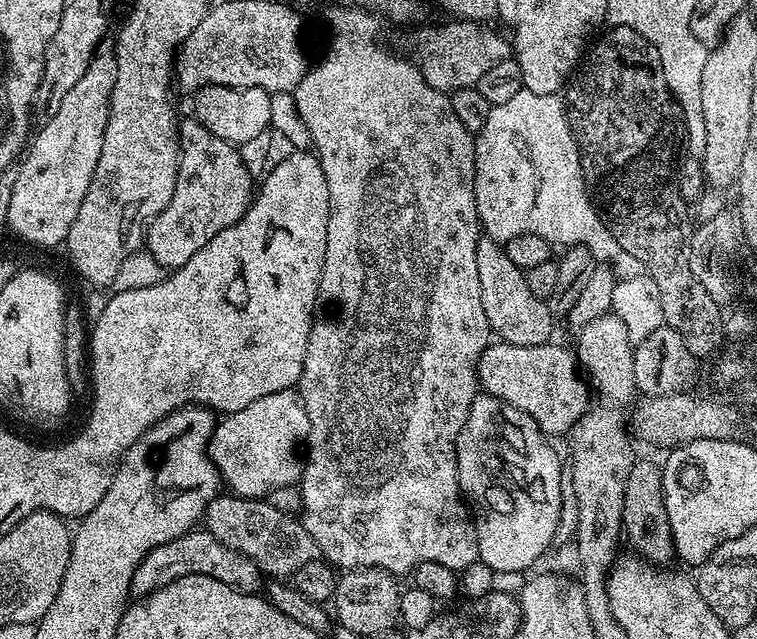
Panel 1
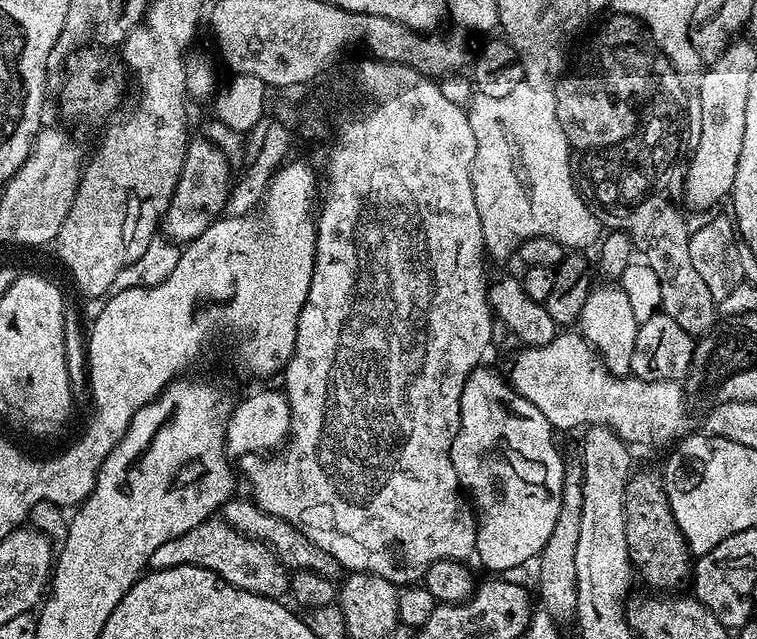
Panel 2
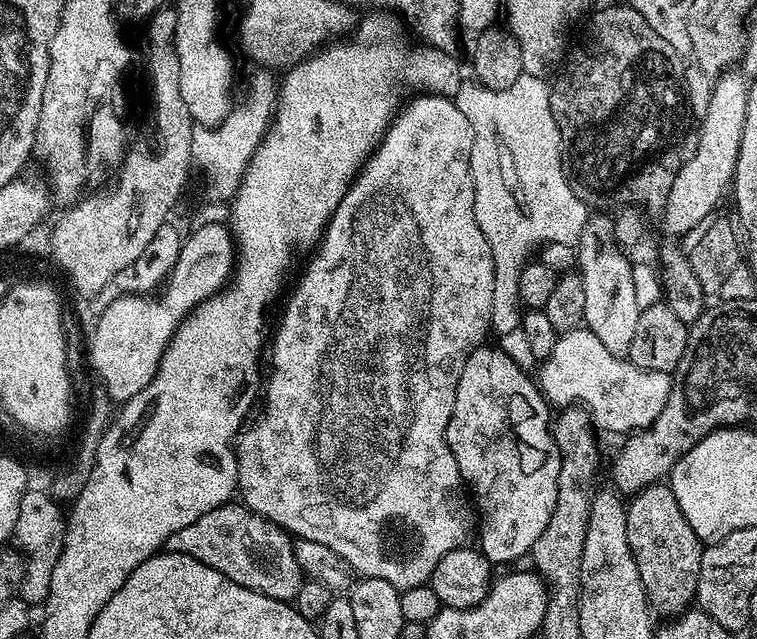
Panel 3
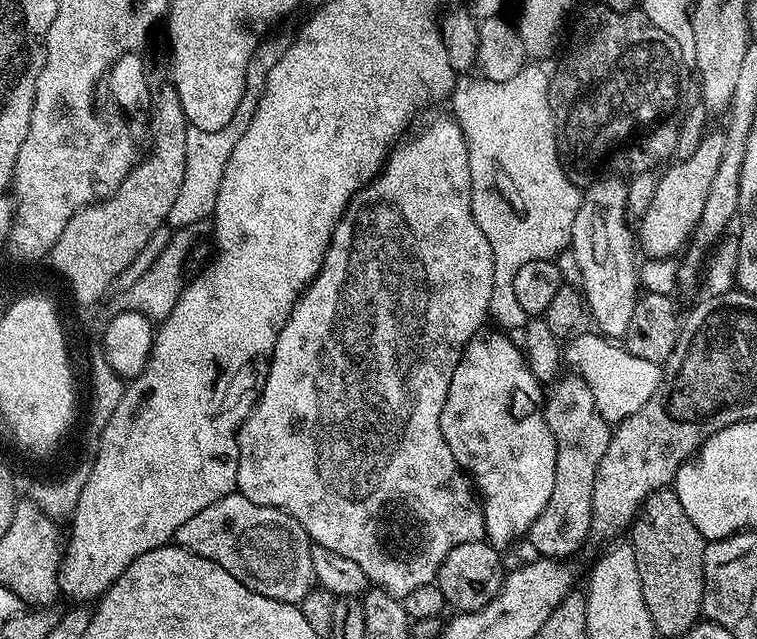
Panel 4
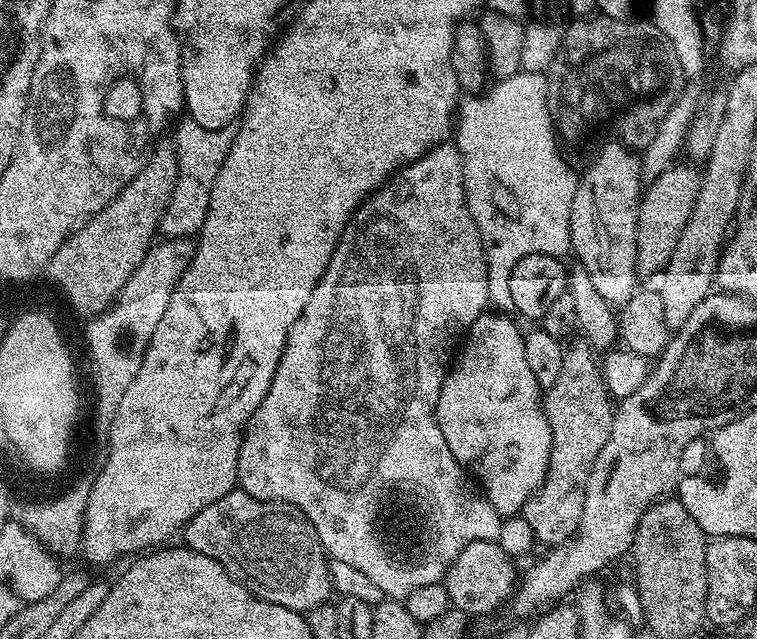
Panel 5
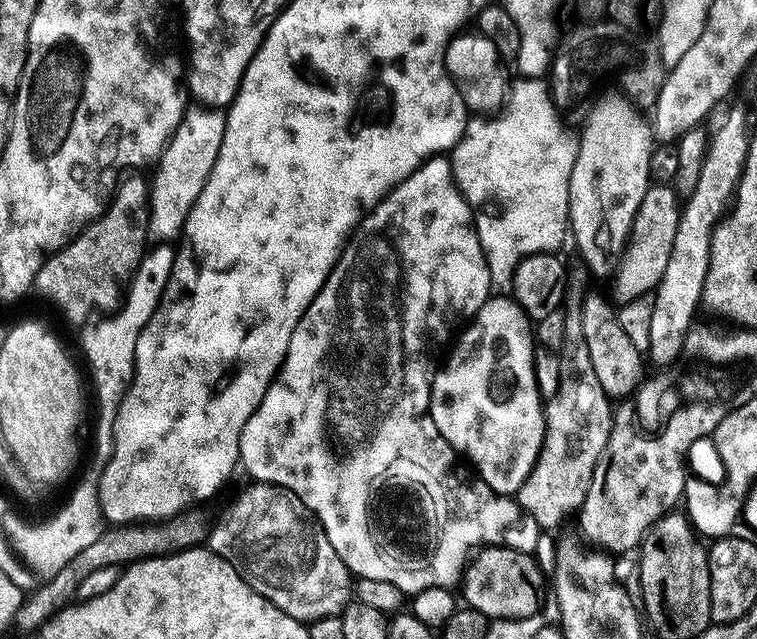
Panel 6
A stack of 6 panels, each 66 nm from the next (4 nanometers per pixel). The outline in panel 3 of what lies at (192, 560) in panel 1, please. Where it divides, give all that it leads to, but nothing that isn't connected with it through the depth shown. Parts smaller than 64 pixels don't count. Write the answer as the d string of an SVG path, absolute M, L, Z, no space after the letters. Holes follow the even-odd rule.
M229 502L223 504L221 508L215 508L202 514L202 518L198 518L198 522L190 522L190 526L178 530L178 534L170 534L166 548L169 552L181 552L190 558L198 558L198 562L206 562L206 566L210 566L214 570L226 574L226 578L238 582L238 586L246 586L258 594L266 594L275 600L295 601L300 583L306 579L296 557L293 537L280 525L275 524L272 520L267 520L265 516L250 511L240 502Z

